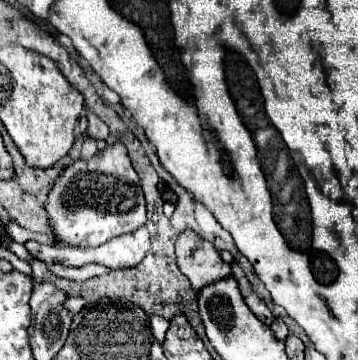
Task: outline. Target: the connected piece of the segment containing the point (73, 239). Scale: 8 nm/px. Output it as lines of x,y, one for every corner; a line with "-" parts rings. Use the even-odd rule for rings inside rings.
116,142
106,146
90,160
78,160
68,166
48,194
46,212
54,238
64,246
100,246
120,234
134,232
146,224
146,200
140,178
132,168
126,146

